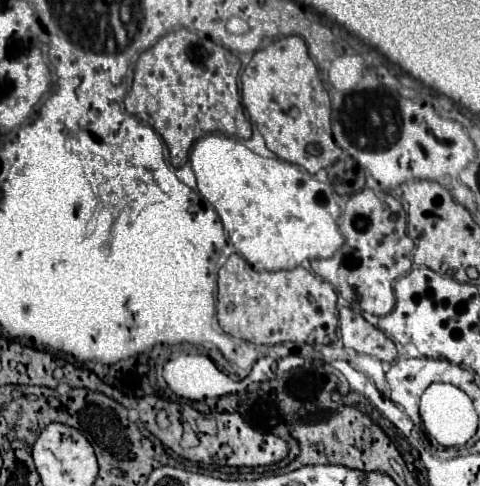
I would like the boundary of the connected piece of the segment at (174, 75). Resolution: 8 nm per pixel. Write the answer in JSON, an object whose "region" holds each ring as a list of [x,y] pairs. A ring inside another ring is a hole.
{"region":[[[178,29],[140,55],[134,69],[134,83],[124,105],[130,115],[146,121],[160,133],[168,147],[170,163],[182,167],[188,161],[192,145],[206,133],[226,133],[234,139],[250,139],[252,125],[240,103],[238,73],[240,59],[236,55],[202,35]]]}

